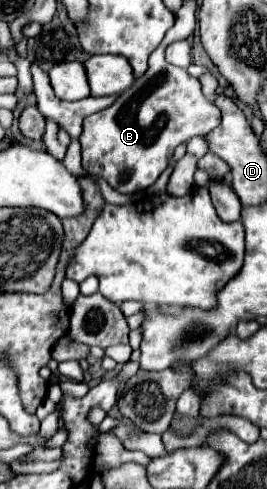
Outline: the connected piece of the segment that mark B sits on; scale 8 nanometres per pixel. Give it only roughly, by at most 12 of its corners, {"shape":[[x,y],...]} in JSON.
{"shape":[[162,43],[84,119],[84,171],[124,195],[156,183],[220,109]]}

